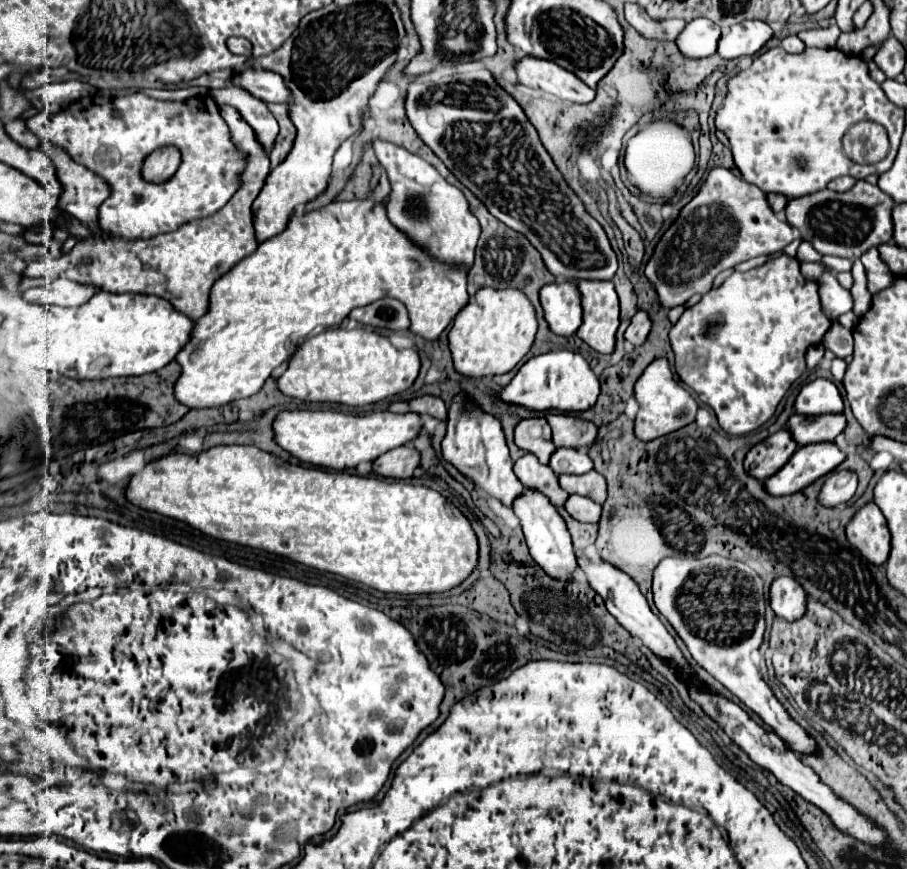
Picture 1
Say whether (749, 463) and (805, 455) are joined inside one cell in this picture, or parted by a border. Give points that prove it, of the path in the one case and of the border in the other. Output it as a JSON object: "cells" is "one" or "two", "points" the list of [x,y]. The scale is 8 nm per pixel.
{"cells":"two","points":[[763,481],[776,474],[792,457],[792,454],[794,454],[799,446]]}

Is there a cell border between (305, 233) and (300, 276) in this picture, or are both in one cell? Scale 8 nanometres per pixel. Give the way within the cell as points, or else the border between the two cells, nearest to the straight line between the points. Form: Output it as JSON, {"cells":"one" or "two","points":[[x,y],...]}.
{"cells":"one","points":[[294,246]]}

